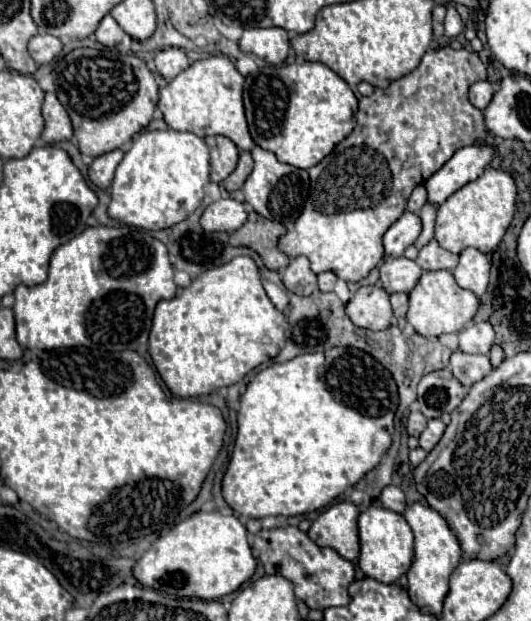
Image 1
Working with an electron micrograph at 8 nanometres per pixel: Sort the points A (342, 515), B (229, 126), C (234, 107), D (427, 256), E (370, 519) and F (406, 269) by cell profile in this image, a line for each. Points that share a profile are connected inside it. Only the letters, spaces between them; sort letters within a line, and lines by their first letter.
A
B C
D
E
F

